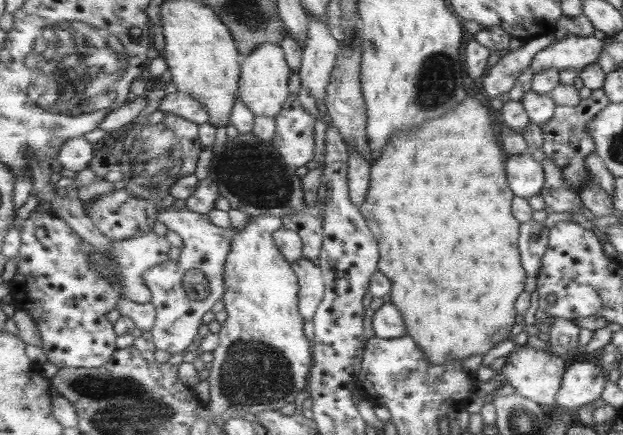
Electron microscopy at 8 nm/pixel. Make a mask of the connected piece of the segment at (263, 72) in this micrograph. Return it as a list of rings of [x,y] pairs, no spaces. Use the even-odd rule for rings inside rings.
[[[263,44],[243,59],[243,75],[240,80],[241,98],[257,116],[278,116],[291,98],[290,76],[292,65],[288,62],[284,47],[279,44]]]

